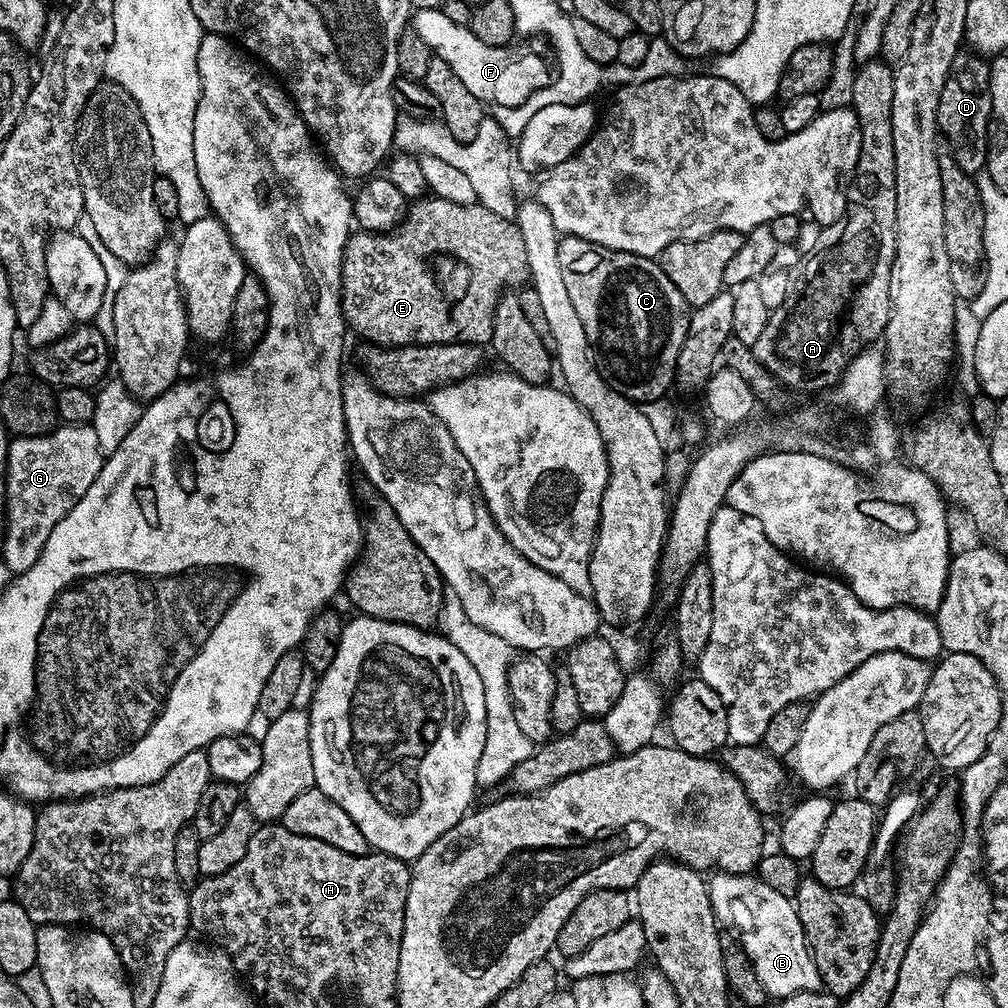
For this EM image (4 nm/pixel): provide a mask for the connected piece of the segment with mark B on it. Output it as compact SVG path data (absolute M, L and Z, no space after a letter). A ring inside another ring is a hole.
M717 871L713 876L716 877L709 879L707 886L716 919L721 925L733 924L740 931L739 943L743 944L754 966L754 974L758 974L758 982L762 982L769 997L821 991L820 975L808 951L795 903L770 890L770 886L755 874L735 876L733 872Z

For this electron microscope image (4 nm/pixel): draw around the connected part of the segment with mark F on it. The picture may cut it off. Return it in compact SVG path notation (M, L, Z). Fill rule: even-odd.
M443 8L413 11L410 28L418 34L418 38L422 38L422 42L426 42L429 52L448 63L454 74L462 78L462 86L466 86L466 90L470 90L470 94L477 96L481 102L496 104L500 108L512 108L529 100L533 92L549 87L548 64L538 53L520 52L517 56L511 56L507 47L490 46L475 36L471 27L450 22Z

